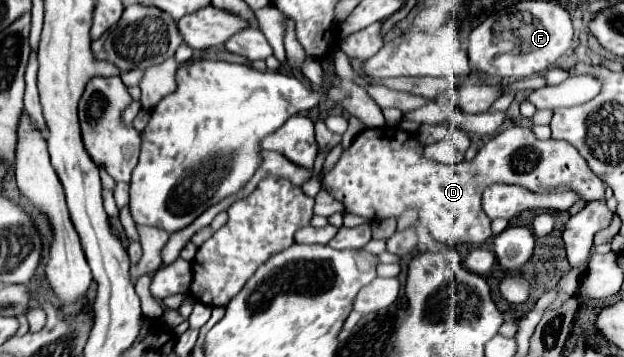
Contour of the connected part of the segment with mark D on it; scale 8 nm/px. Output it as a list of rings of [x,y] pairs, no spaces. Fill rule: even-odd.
[[[513,126],[509,130],[503,130],[495,138],[491,138],[475,156],[475,160],[455,166],[445,166],[433,160],[427,160],[421,156],[421,144],[411,134],[403,132],[401,128],[367,128],[361,134],[355,136],[353,144],[343,150],[341,158],[335,162],[335,166],[327,174],[319,174],[321,186],[339,202],[345,204],[347,212],[359,214],[367,220],[377,218],[399,218],[405,208],[413,206],[419,210],[419,216],[427,216],[427,228],[431,236],[445,244],[445,246],[457,246],[457,242],[485,242],[492,237],[491,220],[483,212],[482,194],[489,184],[521,184],[533,192],[551,192],[551,190],[573,190],[583,200],[601,200],[605,194],[607,184],[599,180],[599,176],[587,166],[583,156],[569,144],[561,140],[537,140],[531,128],[525,126]]]

